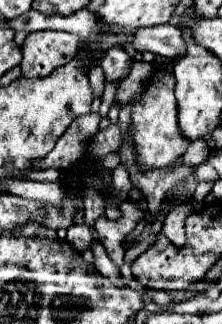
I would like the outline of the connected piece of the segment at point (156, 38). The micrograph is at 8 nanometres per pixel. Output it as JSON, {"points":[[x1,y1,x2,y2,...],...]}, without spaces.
{"points":[[174,25,146,27,136,35,136,43,132,43,138,51,154,51,168,59,178,59,186,55,186,43,182,39,182,31]]}

